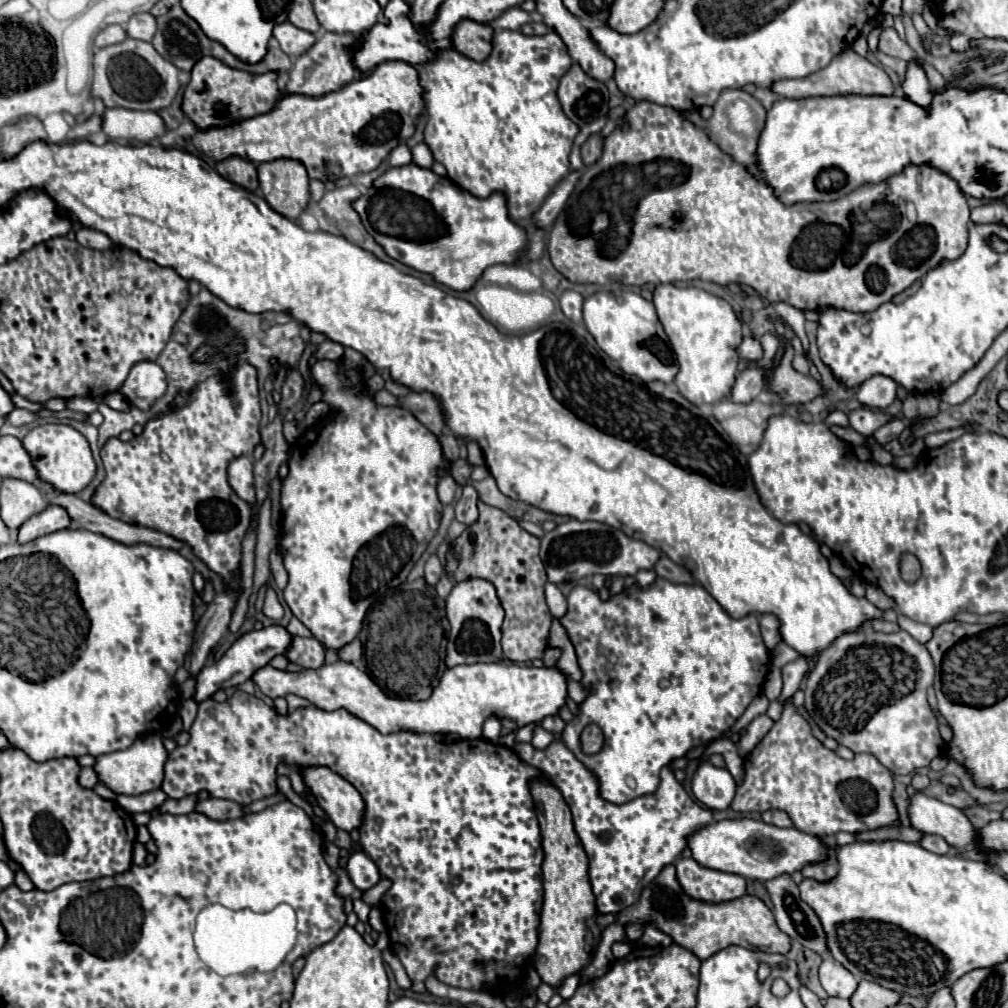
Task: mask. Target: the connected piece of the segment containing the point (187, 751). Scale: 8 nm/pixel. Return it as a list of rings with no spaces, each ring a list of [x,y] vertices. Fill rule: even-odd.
[[[237,690],[225,702],[215,702],[211,698],[203,700],[199,704],[199,714],[197,714],[189,734],[191,734],[191,740],[185,746],[181,746],[179,750],[173,750],[169,754],[167,764],[165,764],[163,790],[167,792],[169,798],[185,798],[189,794],[197,794],[201,790],[207,790],[215,798],[227,798],[227,800],[233,800],[233,802],[239,802],[239,804],[251,804],[255,800],[271,796],[277,790],[275,788],[275,778],[277,778],[275,768],[277,768],[279,760],[281,762],[287,760],[289,764],[297,764],[299,768],[327,766],[359,790],[359,794],[365,802],[364,820],[358,829],[360,833],[359,845],[361,850],[377,864],[377,868],[381,872],[381,878],[391,880],[391,888],[381,898],[381,912],[383,912],[383,918],[385,918],[385,924],[387,924],[387,930],[389,930],[391,950],[401,960],[401,964],[405,966],[405,970],[407,970],[407,974],[413,982],[411,984],[413,992],[425,992],[425,980],[433,972],[439,978],[439,982],[449,984],[449,986],[457,986],[457,988],[483,990],[485,984],[491,984],[487,990],[501,996],[501,998],[505,998],[505,994],[521,988],[519,984],[523,982],[521,978],[523,978],[525,968],[527,968],[525,964],[535,954],[535,948],[537,948],[537,942],[539,942],[537,924],[539,924],[539,912],[541,912],[541,904],[543,904],[543,882],[541,882],[543,848],[541,848],[541,834],[539,834],[539,824],[537,824],[537,816],[535,816],[535,810],[533,810],[533,798],[531,798],[529,782],[533,778],[541,778],[545,774],[539,768],[533,768],[527,762],[523,762],[513,748],[507,748],[503,744],[489,742],[489,740],[483,740],[483,738],[443,744],[443,742],[437,742],[431,734],[395,732],[395,734],[383,736],[379,730],[375,730],[367,722],[359,720],[357,716],[349,714],[347,710],[325,712],[321,708],[315,708],[315,712],[313,710],[309,712],[309,708],[305,708],[295,718],[279,716],[265,702],[257,700],[255,696],[245,694],[241,690]],[[295,722],[301,724],[301,728],[295,730],[293,728]]]

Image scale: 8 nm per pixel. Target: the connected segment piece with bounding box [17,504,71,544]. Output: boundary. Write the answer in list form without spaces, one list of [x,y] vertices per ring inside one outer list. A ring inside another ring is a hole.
[[[49,504],[45,508],[45,512],[39,512],[37,516],[31,516],[29,520],[25,520],[25,524],[21,524],[21,528],[17,530],[17,542],[19,544],[31,542],[31,540],[51,534],[55,530],[69,528],[69,524],[71,524],[71,520],[69,520],[67,512],[61,506]]]

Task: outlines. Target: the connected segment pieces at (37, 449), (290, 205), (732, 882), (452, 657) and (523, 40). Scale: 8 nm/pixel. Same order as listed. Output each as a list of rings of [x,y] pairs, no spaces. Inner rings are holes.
[[[45,424],[45,426],[35,426],[25,438],[23,438],[25,450],[31,454],[33,466],[37,468],[39,476],[45,482],[51,482],[55,488],[63,492],[77,494],[83,490],[95,476],[95,460],[91,456],[91,448],[87,438],[77,432],[69,424]]]
[[[273,160],[257,166],[265,200],[283,216],[295,220],[307,208],[309,176],[299,160]]]
[[[681,858],[675,862],[675,866],[677,878],[691,898],[705,902],[729,902],[745,896],[747,882],[739,874],[699,866],[693,858]]]
[[[479,578],[457,582],[447,598],[447,620],[451,624],[451,632],[447,642],[445,664],[451,668],[459,664],[499,662],[503,658],[503,652],[501,652],[503,614],[505,612],[501,608],[501,602],[491,582],[479,580]]]
[[[499,30],[493,36],[493,52],[489,58],[485,58],[483,62],[475,62],[467,56],[463,56],[461,52],[449,48],[437,54],[437,58],[431,62],[425,62],[419,66],[419,76],[421,76],[421,86],[425,88],[425,104],[427,104],[427,126],[425,126],[425,144],[431,148],[433,158],[437,162],[441,162],[447,168],[447,176],[459,184],[463,190],[479,196],[479,198],[487,198],[491,192],[501,190],[507,196],[509,202],[509,212],[513,220],[527,220],[531,214],[537,212],[537,208],[541,208],[541,204],[545,202],[545,198],[549,196],[549,192],[553,192],[553,188],[563,180],[563,176],[569,172],[569,154],[573,148],[573,140],[579,132],[577,124],[573,124],[561,110],[559,98],[557,97],[557,88],[559,80],[571,66],[571,56],[567,56],[567,48],[565,42],[561,40],[561,36],[553,30],[549,30],[549,34],[543,36],[525,36],[521,32],[515,30]]]

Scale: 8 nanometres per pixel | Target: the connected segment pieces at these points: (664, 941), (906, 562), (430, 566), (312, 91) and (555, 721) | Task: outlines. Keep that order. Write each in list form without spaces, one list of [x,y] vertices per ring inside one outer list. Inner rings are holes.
[[[647,926],[643,936],[641,936],[641,942],[647,944],[647,946],[669,946],[673,940],[667,934],[663,934],[661,930],[657,930],[653,926]]]
[[[904,554],[901,557],[900,572],[904,580],[914,577],[914,573],[919,569],[920,563],[912,554]]]
[[[431,556],[431,558],[427,560],[427,564],[425,564],[425,580],[427,580],[427,584],[435,586],[435,584],[439,582],[441,574],[443,574],[443,566],[441,566],[439,558],[437,558],[437,556]]]
[[[325,32],[313,48],[303,52],[301,56],[295,58],[291,70],[289,70],[289,82],[285,86],[285,96],[289,94],[305,94],[305,96],[325,96],[329,92],[337,92],[345,84],[353,82],[355,76],[355,66],[351,62],[351,54],[347,52],[347,46],[357,44],[355,34],[333,34]]]
[[[545,716],[545,720],[541,720],[541,722],[539,722],[539,726],[541,726],[541,728],[545,728],[547,732],[557,734],[557,732],[561,732],[561,730],[565,728],[565,722],[563,722],[559,716]]]

